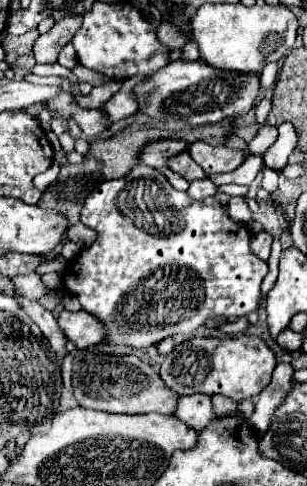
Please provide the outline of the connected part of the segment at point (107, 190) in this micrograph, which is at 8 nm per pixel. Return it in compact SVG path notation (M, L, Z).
M137 164L131 174L101 182L85 198L79 220L95 230L97 238L67 264L63 288L73 292L83 310L99 320L107 344L149 348L167 336L191 334L209 318L239 318L257 310L267 262L251 252L249 226L235 222L215 196L191 202L187 192L175 190L159 170Z

